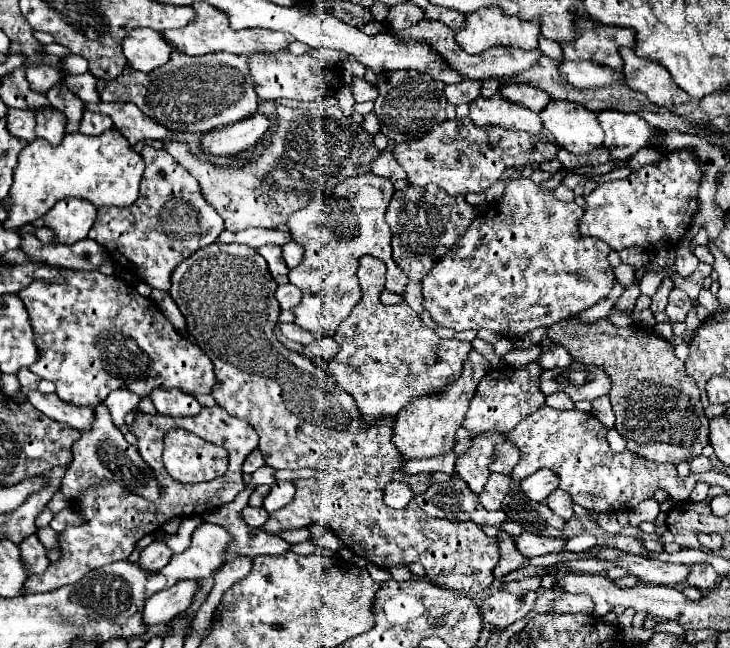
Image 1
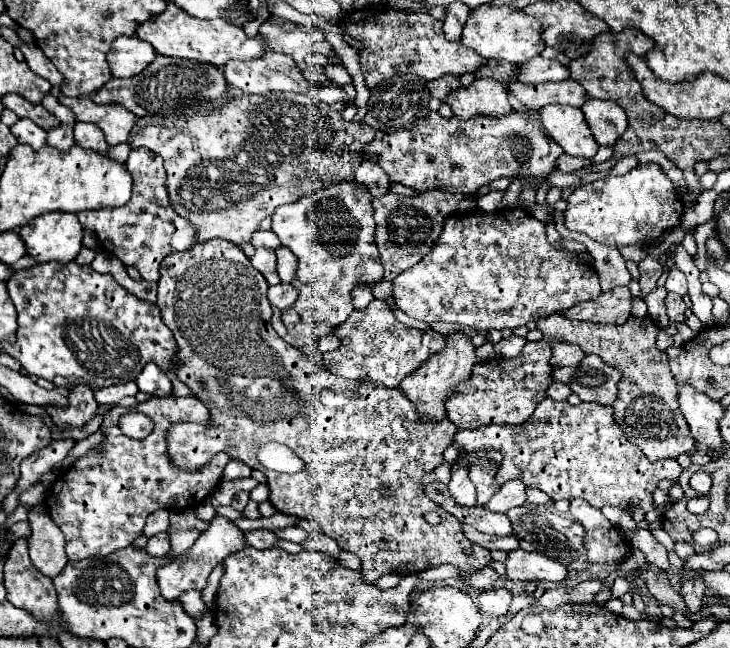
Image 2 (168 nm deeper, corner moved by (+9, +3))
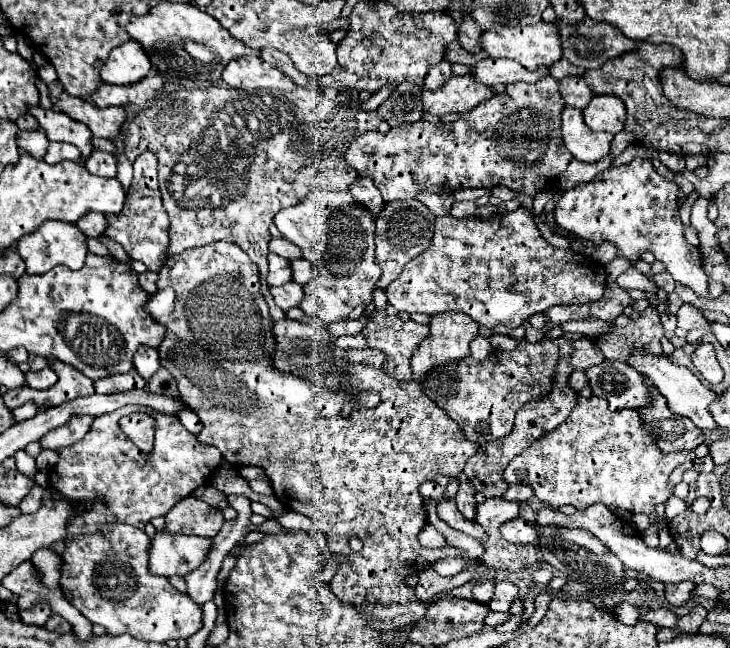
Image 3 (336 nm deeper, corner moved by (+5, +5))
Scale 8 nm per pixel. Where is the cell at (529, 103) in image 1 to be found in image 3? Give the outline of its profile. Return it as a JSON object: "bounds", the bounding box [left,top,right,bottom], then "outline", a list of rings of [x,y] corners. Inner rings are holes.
{"bounds":[559,76,593,110],"outline":[[[567,76],[559,80],[559,90],[561,90],[561,98],[565,100],[565,104],[579,108],[579,110],[583,110],[593,98],[593,92],[589,90],[583,76]]]}

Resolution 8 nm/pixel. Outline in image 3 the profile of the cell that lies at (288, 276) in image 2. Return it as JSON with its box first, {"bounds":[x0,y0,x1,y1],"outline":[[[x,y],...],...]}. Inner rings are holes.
{"bounds":[291,256,317,282],"outline":[[[303,256],[297,260],[291,260],[291,270],[293,270],[295,282],[309,282],[317,274],[317,268],[313,268],[309,260],[305,260]]]}

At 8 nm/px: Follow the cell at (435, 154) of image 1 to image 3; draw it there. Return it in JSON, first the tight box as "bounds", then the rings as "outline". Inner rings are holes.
{"bounds":[345,76,573,202],"outline":[[[545,76],[535,84],[509,84],[505,92],[495,94],[493,98],[481,102],[469,114],[463,114],[455,122],[427,122],[419,120],[409,126],[391,128],[387,134],[365,132],[357,138],[345,158],[357,170],[359,176],[371,176],[375,186],[381,190],[385,202],[393,200],[411,200],[417,192],[455,192],[461,188],[493,188],[507,186],[509,190],[525,196],[535,196],[539,190],[547,188],[561,172],[565,172],[569,160],[573,158],[561,142],[561,102],[557,80]]]}

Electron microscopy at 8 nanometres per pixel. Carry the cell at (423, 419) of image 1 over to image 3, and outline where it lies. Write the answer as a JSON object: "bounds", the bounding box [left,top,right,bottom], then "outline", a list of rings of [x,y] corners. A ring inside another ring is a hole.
{"bounds":[411,312,479,384],"outline":[[[449,312],[449,314],[435,314],[431,318],[431,324],[429,324],[429,338],[425,342],[421,342],[421,346],[417,348],[417,352],[413,354],[411,358],[411,370],[413,370],[413,380],[417,384],[423,384],[427,374],[443,364],[449,364],[449,362],[459,362],[461,358],[469,358],[471,356],[471,350],[469,350],[469,344],[471,340],[477,338],[479,334],[479,326],[467,316],[467,314],[461,314],[461,312]]]}

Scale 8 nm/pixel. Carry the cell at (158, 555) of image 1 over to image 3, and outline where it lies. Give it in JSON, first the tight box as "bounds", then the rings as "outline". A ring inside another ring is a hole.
{"bounds":[165,496,223,538],"outline":[[[189,496],[183,498],[169,514],[165,516],[165,532],[169,534],[195,534],[195,536],[205,536],[213,538],[223,526],[223,516],[221,510],[211,508],[203,500]]]}

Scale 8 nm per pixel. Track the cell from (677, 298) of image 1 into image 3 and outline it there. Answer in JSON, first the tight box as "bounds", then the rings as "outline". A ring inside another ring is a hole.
{"bounds":[677,304,709,330],"outline":[[[683,304],[677,312],[679,328],[683,330],[693,330],[693,328],[709,328],[709,322],[703,318],[701,310],[697,310],[693,304]]]}

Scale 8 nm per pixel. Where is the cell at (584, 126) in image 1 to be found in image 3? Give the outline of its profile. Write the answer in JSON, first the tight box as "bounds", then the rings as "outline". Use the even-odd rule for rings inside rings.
{"bounds":[561,106,611,162],"outline":[[[565,106],[561,112],[561,136],[565,148],[583,162],[597,162],[609,152],[611,134],[593,132],[581,118],[581,110]]]}

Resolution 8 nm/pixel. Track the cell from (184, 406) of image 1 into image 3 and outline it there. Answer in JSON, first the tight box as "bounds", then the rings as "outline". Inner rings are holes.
{"bounds":[133,346,161,380],"outline":[[[141,346],[141,350],[137,350],[137,354],[133,358],[133,364],[135,364],[135,370],[139,372],[139,376],[149,380],[161,368],[161,364],[159,364],[159,352],[153,350],[153,348]]]}

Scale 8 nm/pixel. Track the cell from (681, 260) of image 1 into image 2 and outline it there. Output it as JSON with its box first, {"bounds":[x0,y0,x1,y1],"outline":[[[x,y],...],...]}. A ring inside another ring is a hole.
{"bounds":[665,266,687,296],"outline":[[[673,266],[673,268],[671,268],[671,274],[669,274],[667,282],[665,282],[665,288],[667,288],[667,292],[675,292],[675,294],[679,294],[679,296],[685,296],[685,292],[687,292],[685,274],[679,272],[679,270]]]}

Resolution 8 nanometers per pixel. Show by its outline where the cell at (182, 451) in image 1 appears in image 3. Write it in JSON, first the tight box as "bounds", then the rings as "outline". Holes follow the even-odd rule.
{"bounds":[147,240,479,632],"outline":[[[221,240],[167,258],[159,272],[157,294],[147,302],[147,312],[153,320],[167,326],[165,344],[159,348],[161,366],[175,376],[181,398],[203,424],[197,440],[219,448],[231,466],[259,466],[265,470],[275,498],[289,510],[309,516],[315,526],[327,534],[331,552],[349,556],[349,564],[343,564],[329,582],[333,594],[353,604],[379,602],[385,606],[401,606],[401,616],[373,616],[373,624],[381,632],[395,630],[407,622],[415,624],[425,615],[426,607],[416,598],[413,589],[411,591],[405,585],[405,578],[409,574],[419,574],[441,558],[463,556],[461,548],[449,544],[439,550],[419,544],[417,536],[427,526],[419,486],[425,480],[433,480],[439,472],[447,477],[458,476],[467,460],[477,452],[479,444],[469,440],[461,426],[431,402],[413,380],[399,382],[379,368],[351,364],[339,374],[339,388],[325,388],[307,378],[273,368],[273,350],[277,342],[269,306],[259,286],[257,264],[233,242]],[[351,392],[375,392],[381,402],[373,410],[367,410],[361,404],[345,406],[345,396]],[[351,536],[361,540],[359,552],[351,550]]]}

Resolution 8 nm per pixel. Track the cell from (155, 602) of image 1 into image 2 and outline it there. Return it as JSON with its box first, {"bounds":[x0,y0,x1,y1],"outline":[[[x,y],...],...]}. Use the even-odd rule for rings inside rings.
{"bounds":[157,516,245,600],"outline":[[[215,516],[211,520],[211,526],[193,544],[193,548],[189,550],[189,554],[183,554],[179,558],[173,558],[171,562],[167,562],[167,564],[163,564],[163,566],[157,568],[157,584],[159,584],[159,590],[161,590],[163,598],[177,600],[181,596],[181,592],[203,590],[205,588],[205,582],[207,582],[207,576],[215,568],[215,564],[217,562],[223,562],[229,554],[239,552],[243,548],[245,548],[243,532],[231,520],[227,520],[223,516]]]}

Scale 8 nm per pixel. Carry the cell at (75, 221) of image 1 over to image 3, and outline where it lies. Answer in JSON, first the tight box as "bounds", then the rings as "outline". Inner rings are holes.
{"bounds":[17,222,87,274],"outline":[[[43,222],[33,234],[25,234],[25,238],[21,238],[21,242],[17,244],[17,252],[25,260],[27,274],[45,274],[57,264],[79,270],[87,256],[87,236],[75,224]]]}

